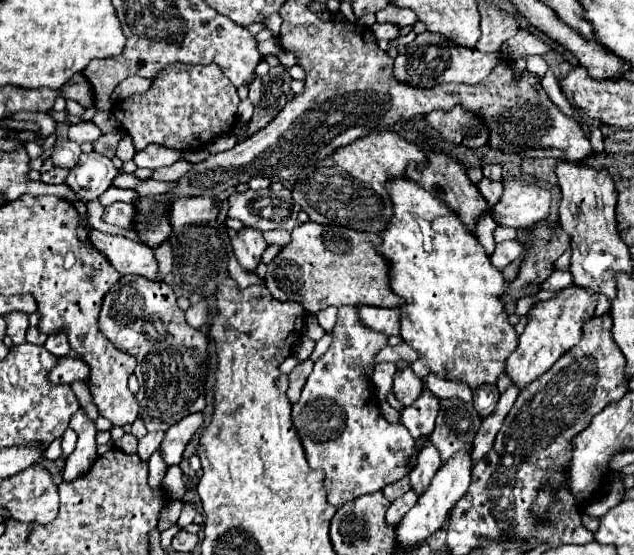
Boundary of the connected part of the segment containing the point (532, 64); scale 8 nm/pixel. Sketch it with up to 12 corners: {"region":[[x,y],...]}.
{"region":[[540,55],[523,56],[527,70],[541,81],[549,68]]}

